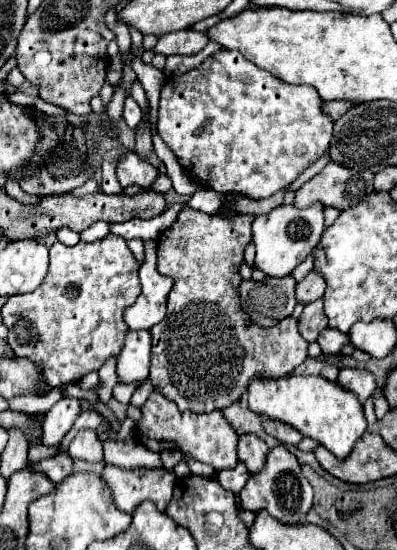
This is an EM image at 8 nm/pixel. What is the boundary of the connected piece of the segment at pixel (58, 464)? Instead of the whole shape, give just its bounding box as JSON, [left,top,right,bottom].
[30,452,72,484]

